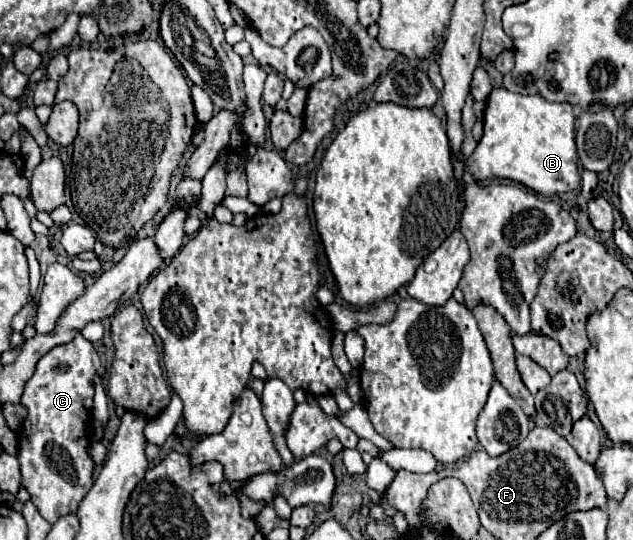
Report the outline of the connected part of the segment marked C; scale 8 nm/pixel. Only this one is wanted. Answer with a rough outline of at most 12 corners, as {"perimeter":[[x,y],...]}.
{"perimeter":[[77,335],[41,357],[21,403],[21,483],[41,517],[75,513],[101,361]]}

